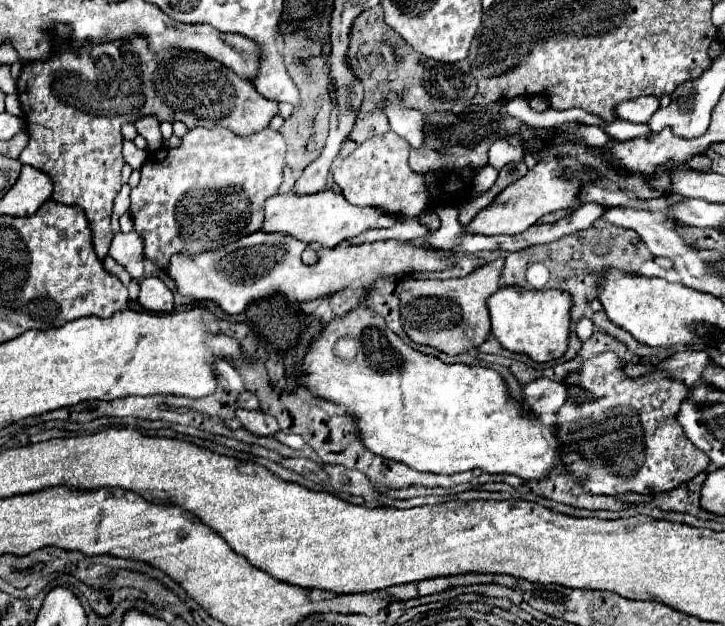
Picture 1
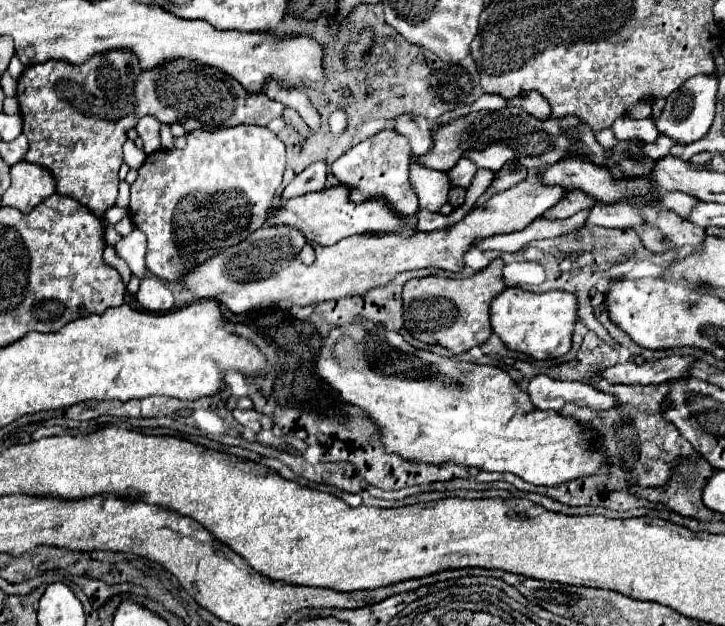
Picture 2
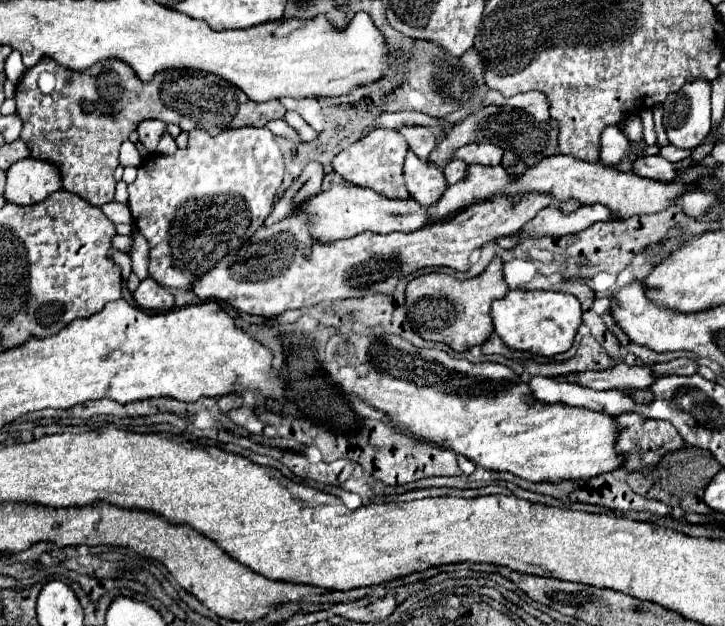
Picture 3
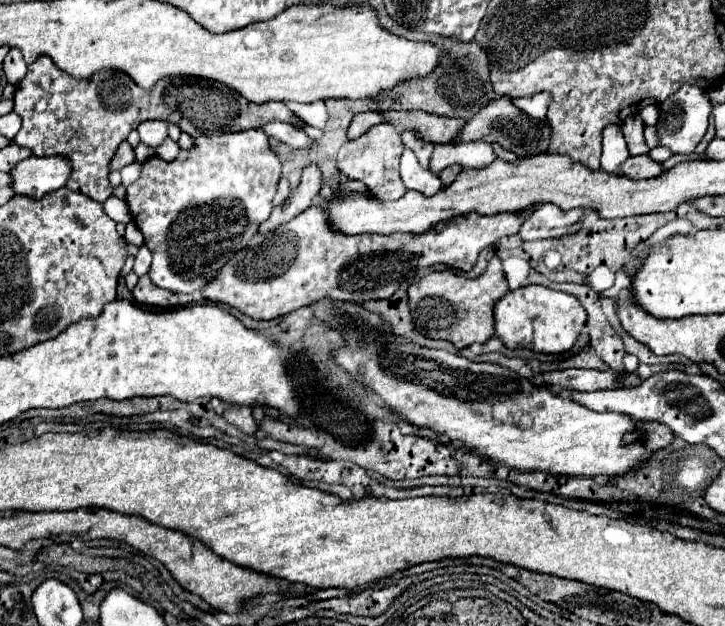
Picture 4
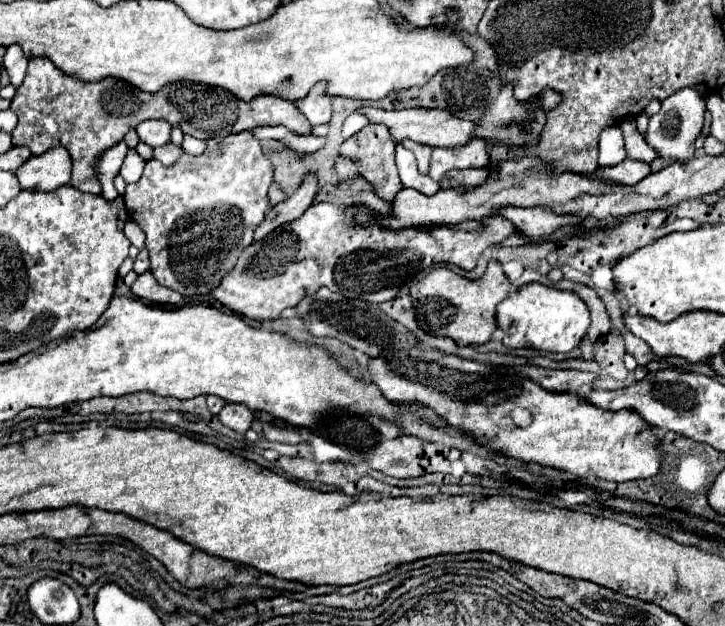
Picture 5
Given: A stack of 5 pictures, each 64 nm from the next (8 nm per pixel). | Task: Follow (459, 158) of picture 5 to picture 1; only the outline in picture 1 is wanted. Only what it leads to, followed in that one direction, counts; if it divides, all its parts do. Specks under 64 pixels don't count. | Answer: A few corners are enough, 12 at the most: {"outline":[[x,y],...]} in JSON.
{"outline":[[520,134],[496,140],[488,150],[488,164],[500,170],[524,160]]}

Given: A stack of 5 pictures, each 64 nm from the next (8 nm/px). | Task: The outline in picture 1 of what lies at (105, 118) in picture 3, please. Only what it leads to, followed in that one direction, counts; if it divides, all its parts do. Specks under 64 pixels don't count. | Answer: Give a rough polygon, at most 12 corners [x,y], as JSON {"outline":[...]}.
{"outline":[[134,34],[22,66],[20,162],[78,206],[100,260],[120,126],[264,130],[278,114],[204,54]]}

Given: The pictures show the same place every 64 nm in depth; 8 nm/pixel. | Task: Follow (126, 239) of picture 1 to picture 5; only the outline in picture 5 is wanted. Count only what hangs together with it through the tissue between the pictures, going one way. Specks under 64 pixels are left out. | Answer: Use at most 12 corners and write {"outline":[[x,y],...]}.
{"outline":[[140,250],[134,272],[144,274],[150,268],[148,250]]}

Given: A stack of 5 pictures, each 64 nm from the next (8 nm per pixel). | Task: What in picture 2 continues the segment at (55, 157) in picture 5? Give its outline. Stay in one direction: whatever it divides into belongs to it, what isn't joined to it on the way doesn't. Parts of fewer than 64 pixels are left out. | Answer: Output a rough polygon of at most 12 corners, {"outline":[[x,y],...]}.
{"outline":[[28,162],[12,166],[2,206],[32,212],[56,192],[52,176]]}

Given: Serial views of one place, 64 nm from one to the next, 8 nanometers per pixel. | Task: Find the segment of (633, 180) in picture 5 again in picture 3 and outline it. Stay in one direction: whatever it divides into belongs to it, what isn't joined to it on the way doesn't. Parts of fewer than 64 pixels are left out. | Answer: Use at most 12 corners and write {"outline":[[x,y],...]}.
{"outline":[[662,156],[634,162],[634,174],[672,182],[678,166]]}

